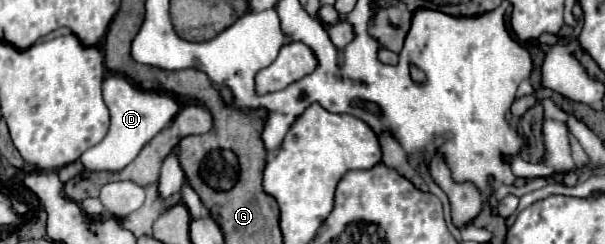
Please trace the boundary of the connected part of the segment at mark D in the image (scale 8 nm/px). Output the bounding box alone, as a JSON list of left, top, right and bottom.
[79,75,179,171]

